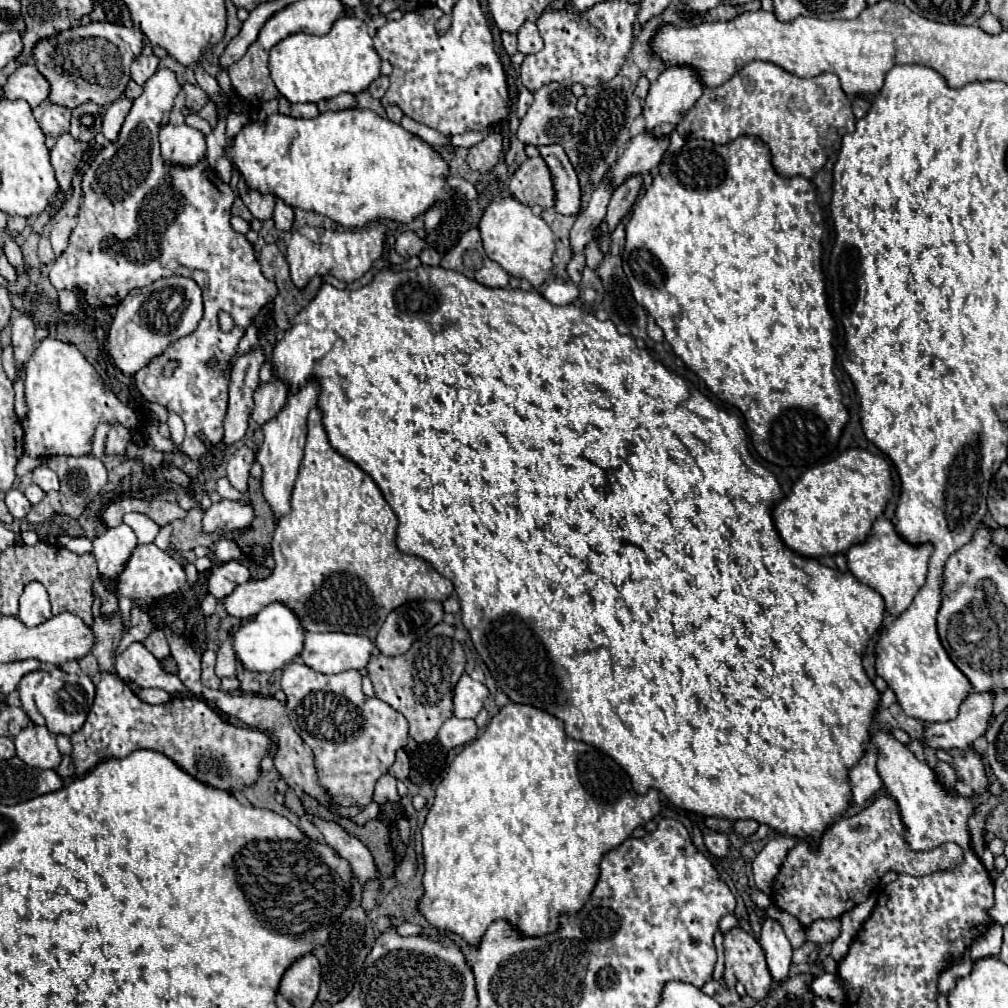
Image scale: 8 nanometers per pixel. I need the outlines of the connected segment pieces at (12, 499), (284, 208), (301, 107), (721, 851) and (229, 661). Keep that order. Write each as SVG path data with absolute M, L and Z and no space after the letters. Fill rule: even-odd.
M12 488L12 490L6 492L5 503L15 519L25 518L32 508L31 503L25 495L20 490L16 490L16 488ZM19 504L24 504L24 508L20 508Z
M276 200L276 208L274 208L274 222L278 230L290 230L292 222L294 222L294 210L292 206L284 204L282 200Z
M290 104L290 116L294 116L294 118L316 118L318 108L316 108L316 104Z
M718 832L706 834L706 836L704 836L704 846L706 846L706 850L708 850L710 854L714 854L714 856L724 856L724 854L728 852L728 838L726 838L724 834L718 834Z
M230 634L220 642L218 646L218 664L216 664L216 674L220 678L224 676L236 676L236 664L234 664L234 646L230 644Z

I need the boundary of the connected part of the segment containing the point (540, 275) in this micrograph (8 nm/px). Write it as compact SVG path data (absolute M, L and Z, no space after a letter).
M516 198L492 202L484 210L478 230L484 240L486 256L498 262L510 276L528 280L532 288L538 288L540 284L546 282L546 278L552 272L552 254L556 250L554 236L550 226L540 216L536 216L530 210L530 206L520 204Z

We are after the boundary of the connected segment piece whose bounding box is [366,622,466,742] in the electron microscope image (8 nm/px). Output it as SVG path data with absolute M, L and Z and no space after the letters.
M446 622L436 624L430 632L426 632L426 636L418 638L410 650L402 656L384 656L384 654L374 654L366 666L368 676L374 684L374 692L376 698L390 704L394 710L398 710L410 724L410 736L416 742L432 742L434 736L438 734L440 726L452 716L452 692L454 686L458 682L458 678L464 672L464 664L466 664L466 656L464 650L460 646L460 642L454 638L454 628L448 626Z

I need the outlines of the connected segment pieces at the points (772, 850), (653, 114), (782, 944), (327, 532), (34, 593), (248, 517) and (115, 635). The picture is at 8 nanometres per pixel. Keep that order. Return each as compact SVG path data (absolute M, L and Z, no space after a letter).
M776 836L756 854L756 858L752 860L752 874L758 890L762 890L768 896L772 894L772 882L778 874L778 868L782 866L788 850L796 846L796 842L796 838Z
M672 66L662 70L662 74L658 76L656 84L650 86L644 108L642 108L642 116L646 120L646 130L652 130L652 136L662 138L668 136L676 130L676 126L682 122L682 118L686 116L686 112L696 104L696 100L702 96L702 84L698 80L698 74L688 68L688 66Z
M766 918L762 922L762 936L760 936L760 946L766 954L766 964L770 970L770 976L776 982L786 980L788 970L790 970L790 958L792 958L792 946L780 928L776 920Z
M314 408L308 416L308 440L304 460L290 498L292 510L276 522L272 556L276 568L264 580L250 580L236 586L236 590L224 600L230 616L248 618L258 614L270 602L288 604L300 618L308 632L348 632L364 634L370 640L376 638L386 616L408 600L438 600L444 602L454 586L440 576L426 560L412 554L404 554L396 548L396 514L384 500L376 482L352 460L338 454L326 436L322 426L322 412Z
M40 582L26 584L22 596L20 596L20 622L24 622L28 628L34 628L42 622L46 622L52 616L48 592Z
M222 498L220 502L214 502L202 518L202 528L204 532L232 532L232 530L242 530L248 528L254 520L252 506L248 502L238 502L238 500L226 500Z
M116 612L110 622L102 620L102 616L98 616L92 624L92 632L94 632L94 640L96 640L92 654L98 660L100 672L114 674L114 652L120 644L120 638L122 638L120 614Z

